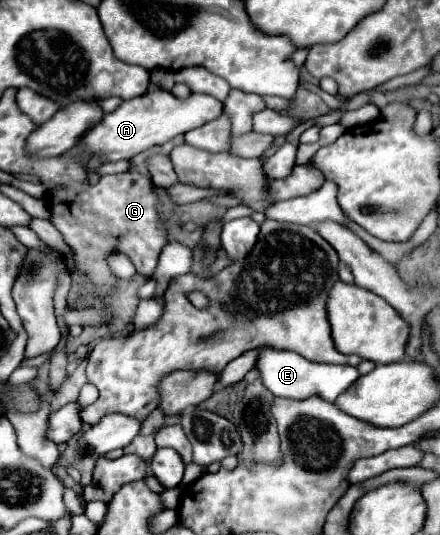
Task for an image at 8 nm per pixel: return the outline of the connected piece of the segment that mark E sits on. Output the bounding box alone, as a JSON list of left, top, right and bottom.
[256,348,360,402]

